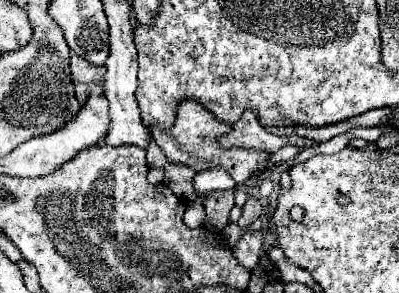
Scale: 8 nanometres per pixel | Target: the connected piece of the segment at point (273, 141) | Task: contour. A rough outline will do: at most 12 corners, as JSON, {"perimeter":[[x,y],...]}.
{"perimeter":[[246,110],[220,138],[222,148],[278,152],[286,144],[312,148],[302,136],[264,130],[254,110]]}

